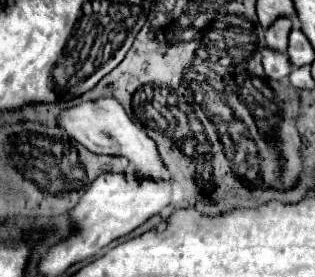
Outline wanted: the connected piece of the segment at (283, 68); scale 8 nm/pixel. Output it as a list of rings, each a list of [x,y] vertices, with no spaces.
[[[264,48],[264,60],[262,60],[262,64],[264,64],[266,76],[270,80],[282,82],[292,72],[292,64],[290,64],[288,56],[286,54],[280,54],[280,52],[272,52],[270,48]]]

